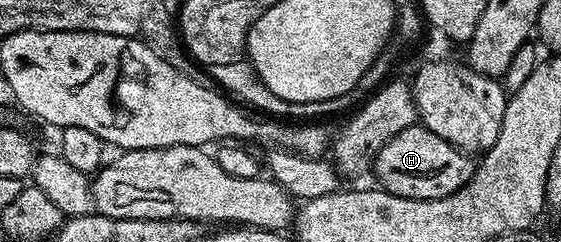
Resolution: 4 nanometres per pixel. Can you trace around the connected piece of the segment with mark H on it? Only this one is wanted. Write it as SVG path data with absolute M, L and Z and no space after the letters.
M416 123L407 130L399 130L399 134L395 134L395 138L391 138L383 146L383 150L379 150L379 154L373 160L372 171L377 172L376 183L391 194L416 200L434 200L435 198L447 198L447 194L458 192L473 176L474 167L475 160L472 155L461 152L455 146L451 146L451 142L439 138L439 134Z

